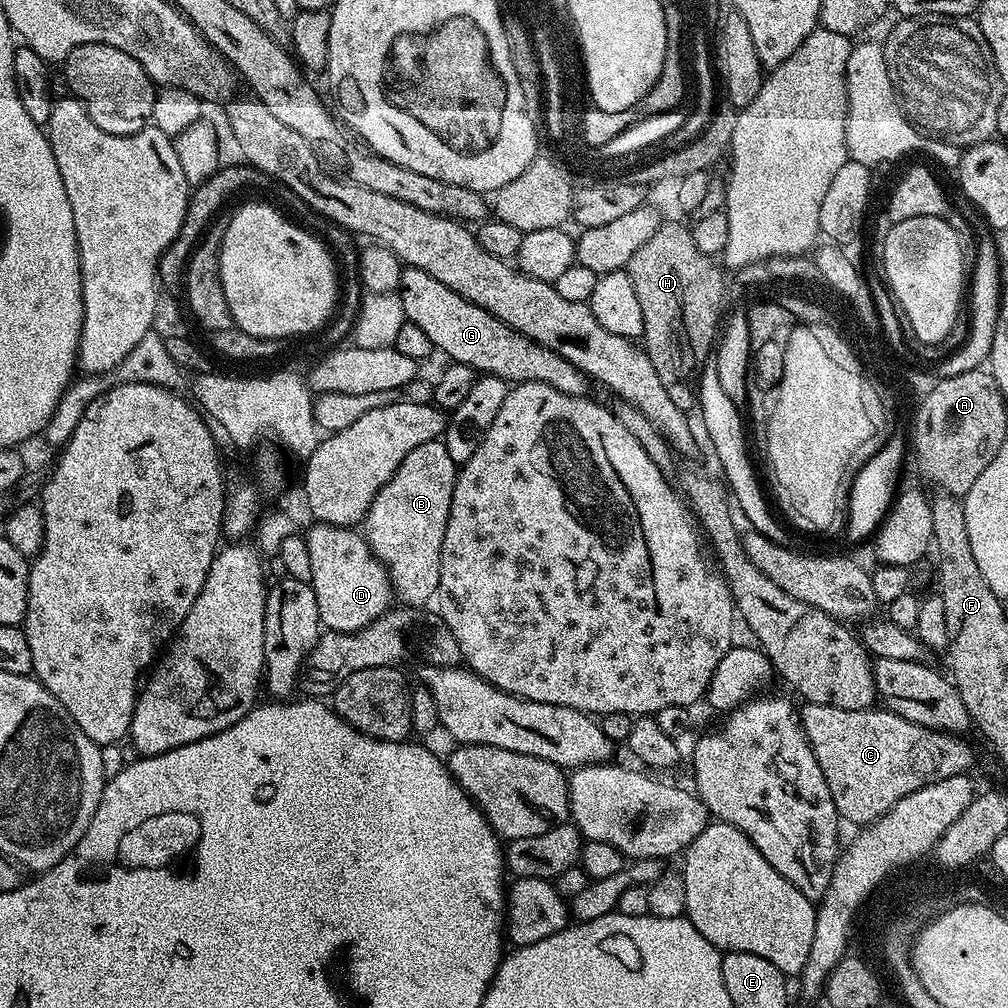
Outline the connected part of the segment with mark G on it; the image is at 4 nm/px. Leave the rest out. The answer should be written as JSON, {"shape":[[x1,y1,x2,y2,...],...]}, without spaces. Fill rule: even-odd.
{"shape":[[405,267,400,274,398,295,405,321,421,328,426,338,430,338,433,349,437,353,445,352,451,363,465,364,477,374,497,376,513,385,527,384,533,380,554,386,556,390,562,390,562,394,571,396,583,396,589,391,588,377,566,362,566,358,509,328,485,308,479,308,450,290,450,286,442,286,442,282,426,274,426,270]]}

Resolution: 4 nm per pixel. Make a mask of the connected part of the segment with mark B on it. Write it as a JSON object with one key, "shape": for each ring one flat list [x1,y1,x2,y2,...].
{"shape":[[443,439,431,440,402,458,402,466,378,490,368,515,362,521,362,535,392,578,395,599,404,606,424,606,435,597,440,581,442,538,450,514,458,465,446,454]]}

